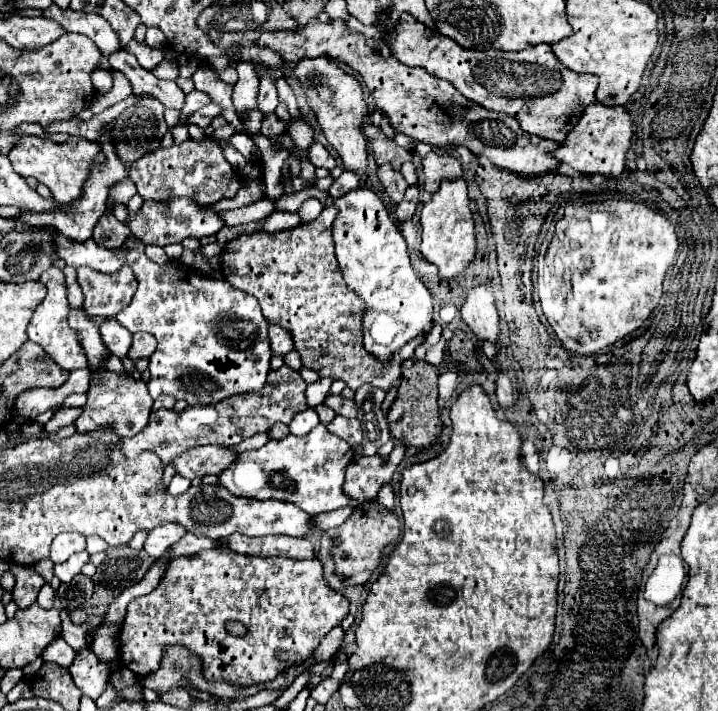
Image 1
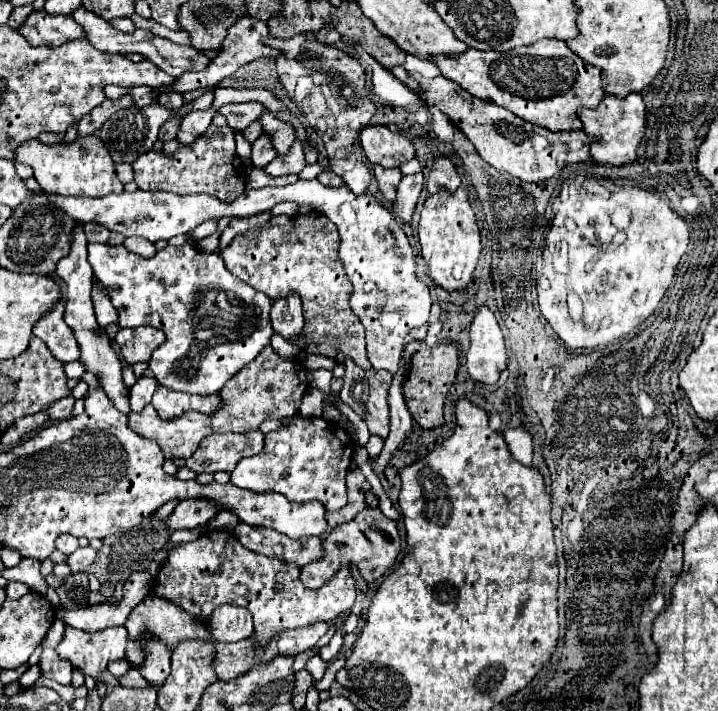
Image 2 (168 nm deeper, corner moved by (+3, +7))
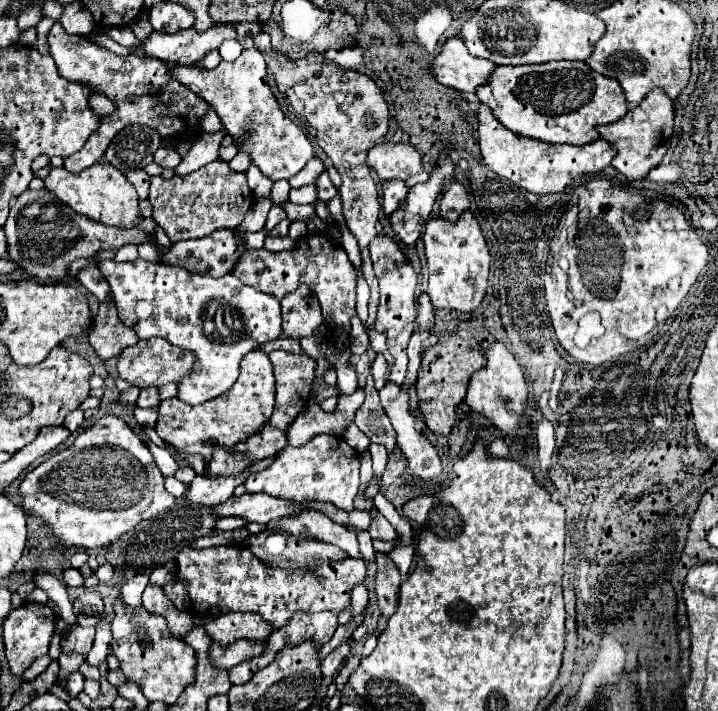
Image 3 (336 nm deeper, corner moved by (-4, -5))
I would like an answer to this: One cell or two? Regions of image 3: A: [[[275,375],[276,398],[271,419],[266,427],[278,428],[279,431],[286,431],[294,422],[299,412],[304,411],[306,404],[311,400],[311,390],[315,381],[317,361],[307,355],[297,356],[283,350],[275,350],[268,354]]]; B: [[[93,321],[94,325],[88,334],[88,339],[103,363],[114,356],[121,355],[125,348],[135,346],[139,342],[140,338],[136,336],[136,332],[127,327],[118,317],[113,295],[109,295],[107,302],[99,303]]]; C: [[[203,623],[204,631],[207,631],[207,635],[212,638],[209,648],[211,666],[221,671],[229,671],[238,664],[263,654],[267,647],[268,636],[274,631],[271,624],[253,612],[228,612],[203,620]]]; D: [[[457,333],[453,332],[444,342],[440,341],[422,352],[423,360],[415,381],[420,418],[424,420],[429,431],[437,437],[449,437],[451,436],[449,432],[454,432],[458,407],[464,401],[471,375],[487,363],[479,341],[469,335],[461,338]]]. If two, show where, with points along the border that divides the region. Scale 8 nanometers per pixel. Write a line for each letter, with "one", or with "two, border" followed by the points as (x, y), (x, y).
A: one
B: one
C: two, border (267, 640), (240, 638), (225, 646), (212, 641)
D: one

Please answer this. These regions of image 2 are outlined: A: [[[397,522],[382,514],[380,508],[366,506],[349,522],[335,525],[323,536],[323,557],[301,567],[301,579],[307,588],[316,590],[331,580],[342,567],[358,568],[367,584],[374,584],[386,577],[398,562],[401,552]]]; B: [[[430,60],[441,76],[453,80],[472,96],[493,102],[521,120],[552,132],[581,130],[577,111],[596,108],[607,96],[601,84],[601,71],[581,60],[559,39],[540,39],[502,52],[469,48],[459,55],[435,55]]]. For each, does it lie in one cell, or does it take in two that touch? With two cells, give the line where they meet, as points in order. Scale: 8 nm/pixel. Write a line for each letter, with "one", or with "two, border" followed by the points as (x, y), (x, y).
A: one
B: one

